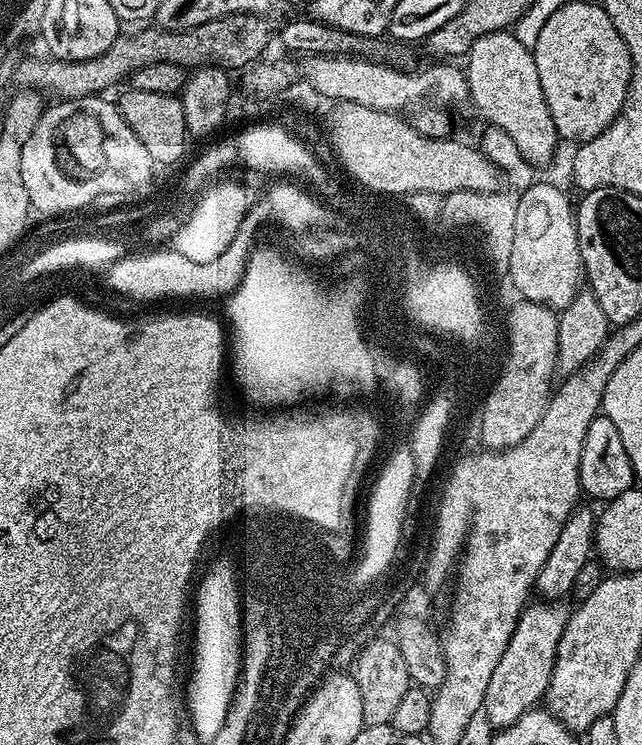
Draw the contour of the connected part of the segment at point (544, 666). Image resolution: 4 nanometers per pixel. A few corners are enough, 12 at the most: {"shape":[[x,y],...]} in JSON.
{"shape":[[564,602],[520,613],[482,712],[493,729],[548,695]]}

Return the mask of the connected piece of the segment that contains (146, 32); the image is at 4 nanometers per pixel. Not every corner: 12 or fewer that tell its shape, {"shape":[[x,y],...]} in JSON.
{"shape":[[239,12],[181,32],[144,26],[98,58],[24,60],[14,80],[57,101],[107,93],[143,64],[243,70],[273,43]]}

